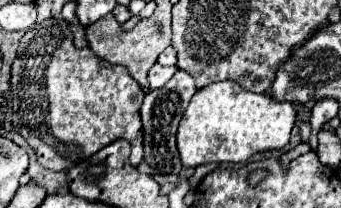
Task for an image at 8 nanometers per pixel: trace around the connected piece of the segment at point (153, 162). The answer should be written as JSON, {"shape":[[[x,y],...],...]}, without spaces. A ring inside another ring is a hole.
{"shape":[[[177,70],[175,76],[159,90],[147,92],[143,106],[141,106],[141,120],[143,120],[143,134],[145,134],[145,162],[151,168],[151,176],[159,182],[159,184],[167,184],[179,182],[179,172],[181,172],[181,158],[177,152],[177,144],[175,144],[175,134],[177,134],[177,126],[179,120],[183,116],[183,112],[187,110],[187,104],[191,100],[191,96],[197,92],[195,88],[195,80],[191,78],[191,74]]]}

